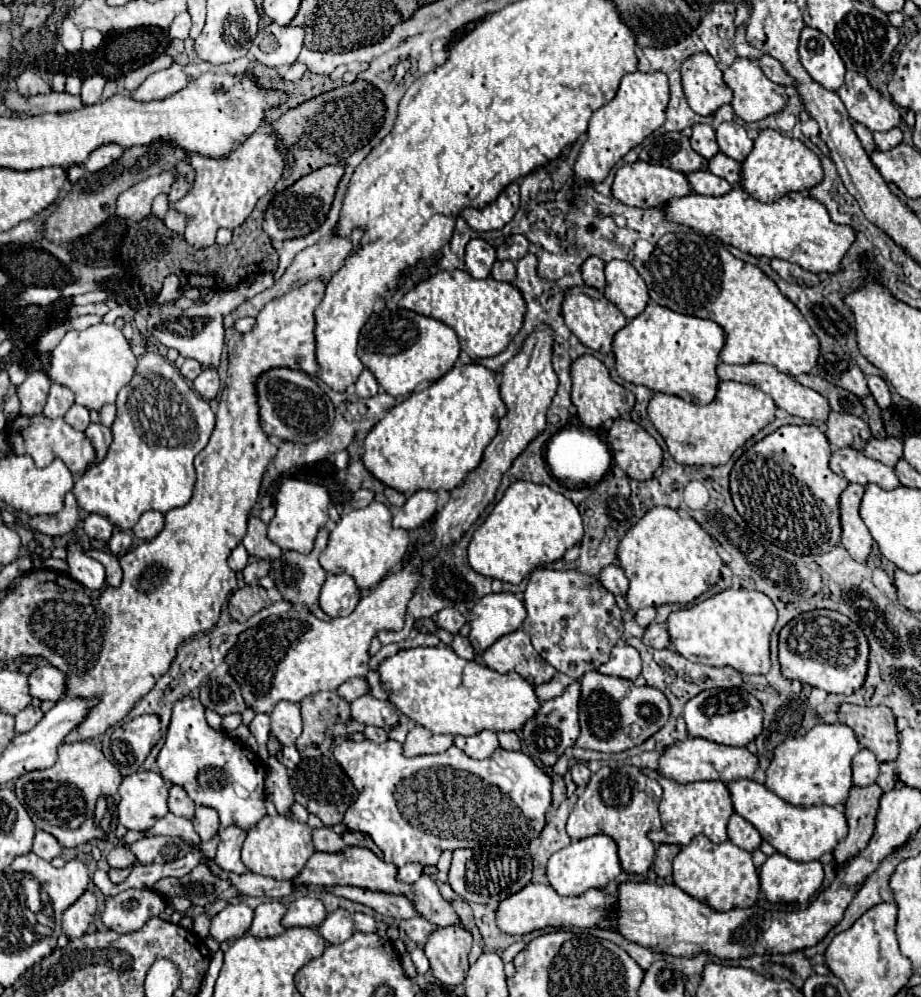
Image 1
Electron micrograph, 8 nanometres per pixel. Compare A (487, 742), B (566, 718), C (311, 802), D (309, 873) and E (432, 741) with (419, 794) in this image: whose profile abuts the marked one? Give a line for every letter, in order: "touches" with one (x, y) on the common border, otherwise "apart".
A: touches (472, 756)
B: touches (531, 757)
C: touches (351, 782)
D: touches (388, 862)
E: touches (423, 754)

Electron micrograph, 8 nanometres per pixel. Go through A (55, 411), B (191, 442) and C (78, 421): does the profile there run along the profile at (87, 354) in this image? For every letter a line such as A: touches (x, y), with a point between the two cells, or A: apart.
A: touches (67, 388)
B: touches (128, 382)
C: touches (82, 405)

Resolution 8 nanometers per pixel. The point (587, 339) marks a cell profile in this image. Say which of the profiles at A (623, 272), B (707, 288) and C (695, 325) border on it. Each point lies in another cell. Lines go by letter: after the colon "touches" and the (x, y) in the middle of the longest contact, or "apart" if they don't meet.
A: touches (615, 305)
B: apart
C: touches (615, 334)

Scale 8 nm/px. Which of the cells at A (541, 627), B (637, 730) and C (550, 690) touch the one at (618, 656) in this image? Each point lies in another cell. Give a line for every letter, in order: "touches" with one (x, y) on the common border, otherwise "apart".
A: touches (608, 658)
B: touches (614, 676)
C: apart

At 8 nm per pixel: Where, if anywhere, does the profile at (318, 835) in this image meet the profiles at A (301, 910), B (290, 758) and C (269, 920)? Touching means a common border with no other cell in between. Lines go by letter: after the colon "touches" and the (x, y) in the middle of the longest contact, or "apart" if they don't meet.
A: apart
B: apart
C: apart

